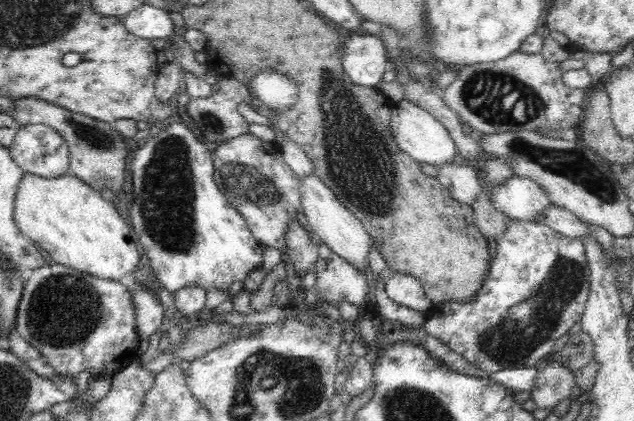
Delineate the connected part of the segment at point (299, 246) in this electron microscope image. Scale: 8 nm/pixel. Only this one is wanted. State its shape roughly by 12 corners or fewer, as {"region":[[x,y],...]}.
{"region":[[299,221],[286,234],[288,254],[302,277],[314,270],[319,250]]}

